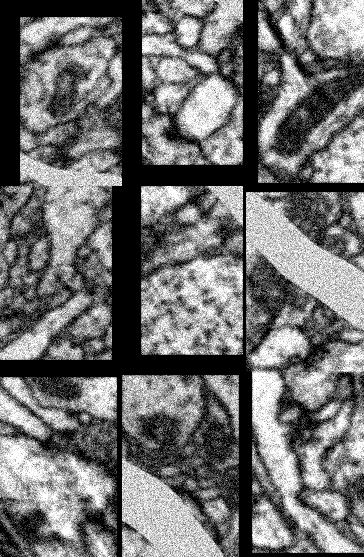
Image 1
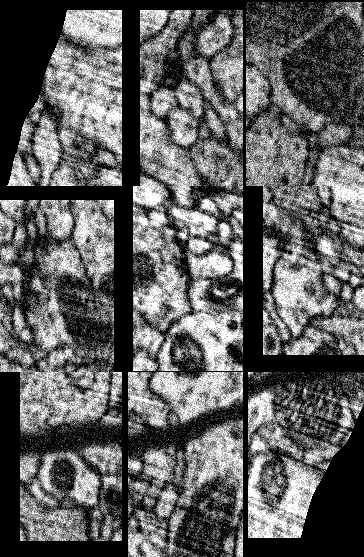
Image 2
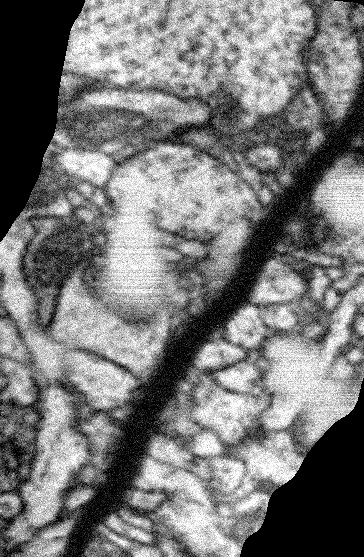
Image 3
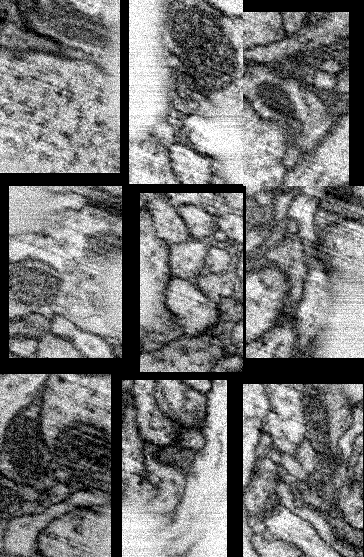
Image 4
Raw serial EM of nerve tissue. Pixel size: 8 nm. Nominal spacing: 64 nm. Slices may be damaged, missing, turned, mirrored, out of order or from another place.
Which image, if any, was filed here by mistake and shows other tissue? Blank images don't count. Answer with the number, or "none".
2

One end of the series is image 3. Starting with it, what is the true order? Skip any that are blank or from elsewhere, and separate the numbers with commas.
3, 4, 1

